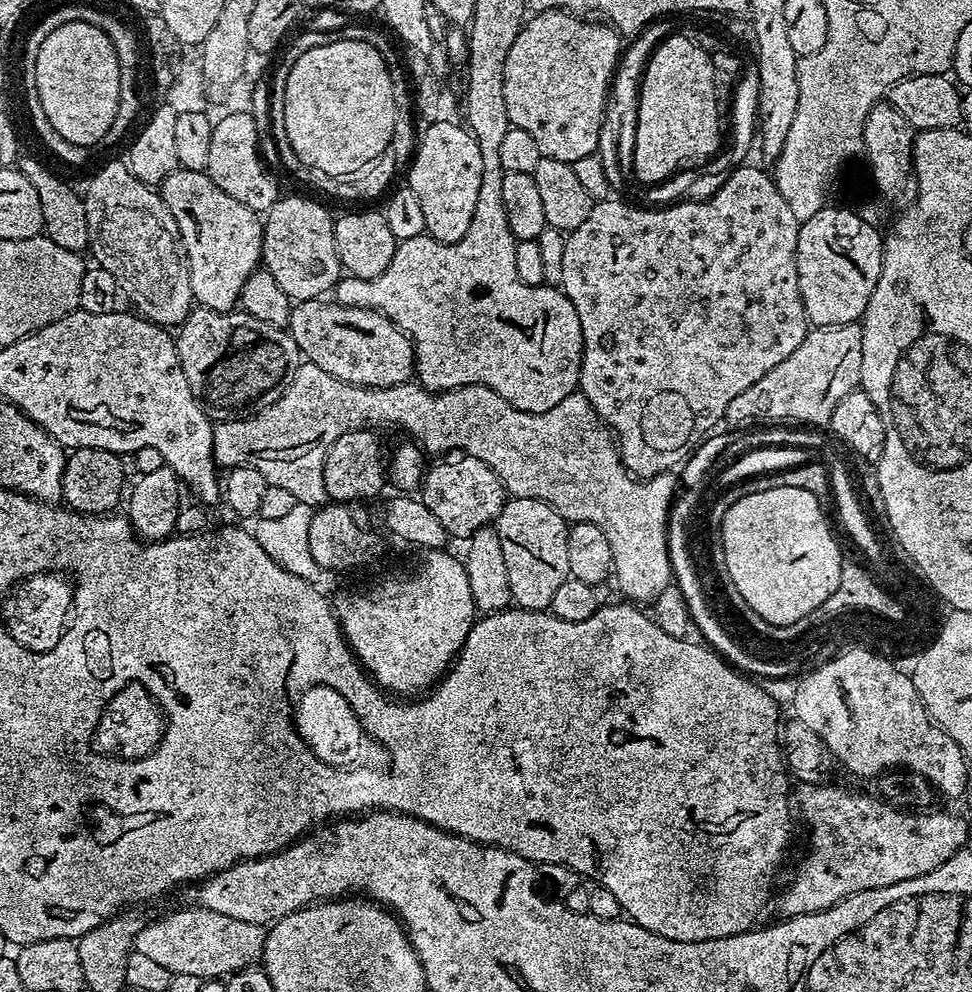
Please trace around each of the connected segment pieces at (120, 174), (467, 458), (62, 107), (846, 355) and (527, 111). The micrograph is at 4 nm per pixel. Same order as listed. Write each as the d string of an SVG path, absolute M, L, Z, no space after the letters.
M116 160L93 174L88 193L84 192L82 197L89 228L87 247L96 259L93 261L114 274L123 299L129 300L139 315L154 324L183 324L194 307L188 255L178 222L174 222L164 197L155 187L134 178L127 163L119 164Z
M467 454L455 457L457 460L440 458L437 464L429 463L421 479L418 499L424 503L426 510L442 522L449 537L467 538L479 528L487 528L502 510L506 499L504 484L494 474L482 458L474 458Z
M86 21L68 22L47 35L38 49L35 78L38 88L38 98L46 118L66 141L77 143L91 149L100 139L108 136L110 126L120 109L120 63L118 54L110 42L110 38L102 29Z
M859 323L843 324L833 328L816 328L809 331L803 342L786 358L770 370L770 374L764 374L754 386L742 390L730 406L726 406L723 423L729 424L736 430L748 430L753 427L752 420L757 420L757 425L768 426L773 422L787 422L792 426L820 426L827 425L834 414L834 406L846 398L846 394L857 391L860 388L860 375L862 374L862 327Z
M551 8L548 12L535 13L521 28L518 38L514 38L514 46L510 46L510 54L506 54L506 62L504 63L504 97L506 98L506 114L508 115L509 125L513 128L526 130L526 134L530 134L530 138L534 138L541 157L554 158L558 162L566 162L570 165L578 162L578 158L597 155L598 149L596 147L599 146L600 140L602 144L604 114L610 95L610 85L618 67L618 61L622 56L621 33L607 23L596 22L600 24L591 24L588 20L591 19L581 18L579 15L558 8Z

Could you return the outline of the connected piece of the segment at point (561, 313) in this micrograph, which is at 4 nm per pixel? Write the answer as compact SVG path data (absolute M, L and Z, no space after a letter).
M486 162L482 170L482 186L478 186L478 206L474 206L474 218L470 218L470 230L462 234L462 238L456 244L443 244L435 240L433 236L422 235L418 238L406 238L397 243L394 250L394 258L390 258L390 266L378 274L373 280L363 280L345 275L335 286L334 300L337 304L354 306L355 308L373 308L376 312L383 312L387 320L392 320L398 325L412 342L412 350L416 354L416 367L414 369L415 379L420 387L428 389L429 392L449 392L452 388L461 388L471 384L484 384L494 394L506 398L510 406L514 406L523 412L542 414L562 398L566 398L571 392L577 391L580 383L580 364L584 361L584 339L582 338L582 326L578 322L578 314L570 302L570 298L559 287L549 286L547 283L538 286L526 286L518 278L514 270L514 250L517 239L508 228L508 219L499 198L502 194L502 169L499 164Z

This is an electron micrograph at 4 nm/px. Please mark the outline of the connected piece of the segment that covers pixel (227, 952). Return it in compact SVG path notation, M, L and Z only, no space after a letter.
M202 910L170 914L154 926L146 926L132 939L131 951L143 954L169 972L219 972L247 961L254 948L254 932L249 925Z

